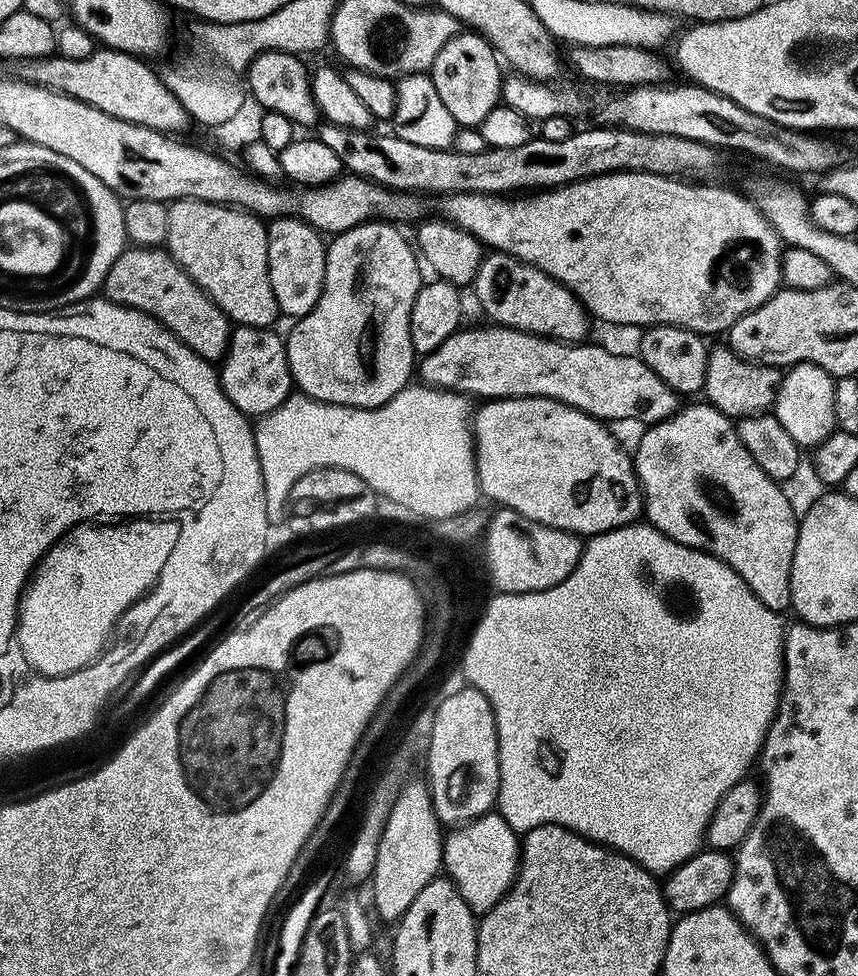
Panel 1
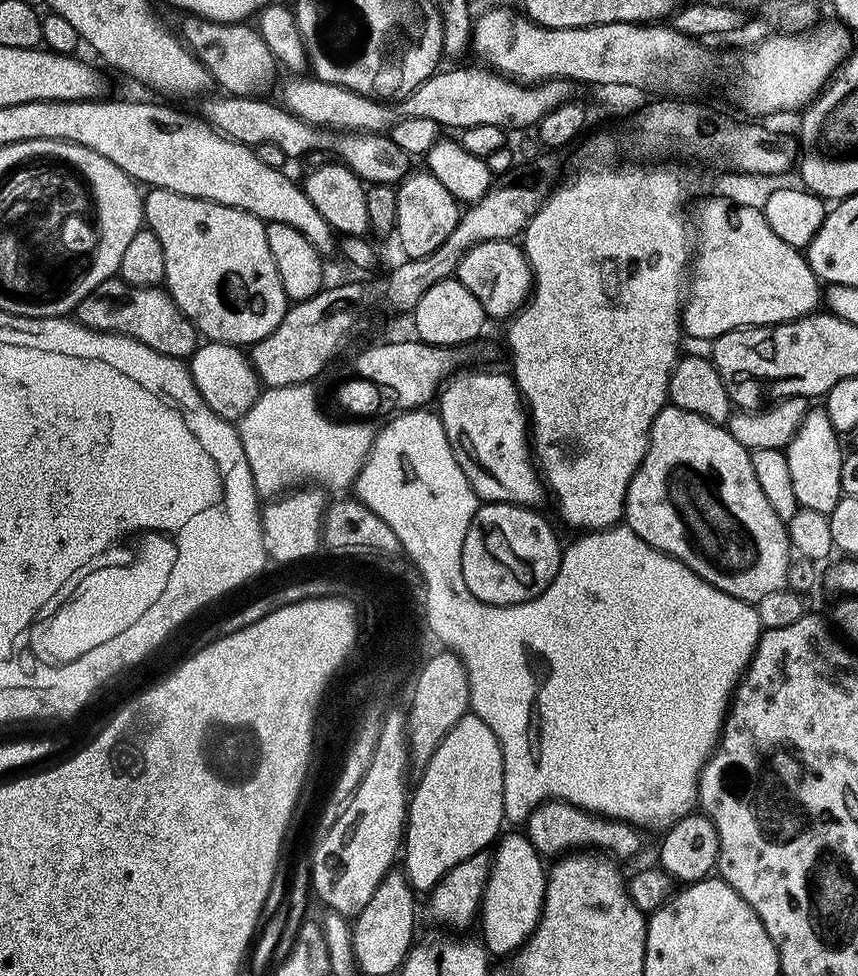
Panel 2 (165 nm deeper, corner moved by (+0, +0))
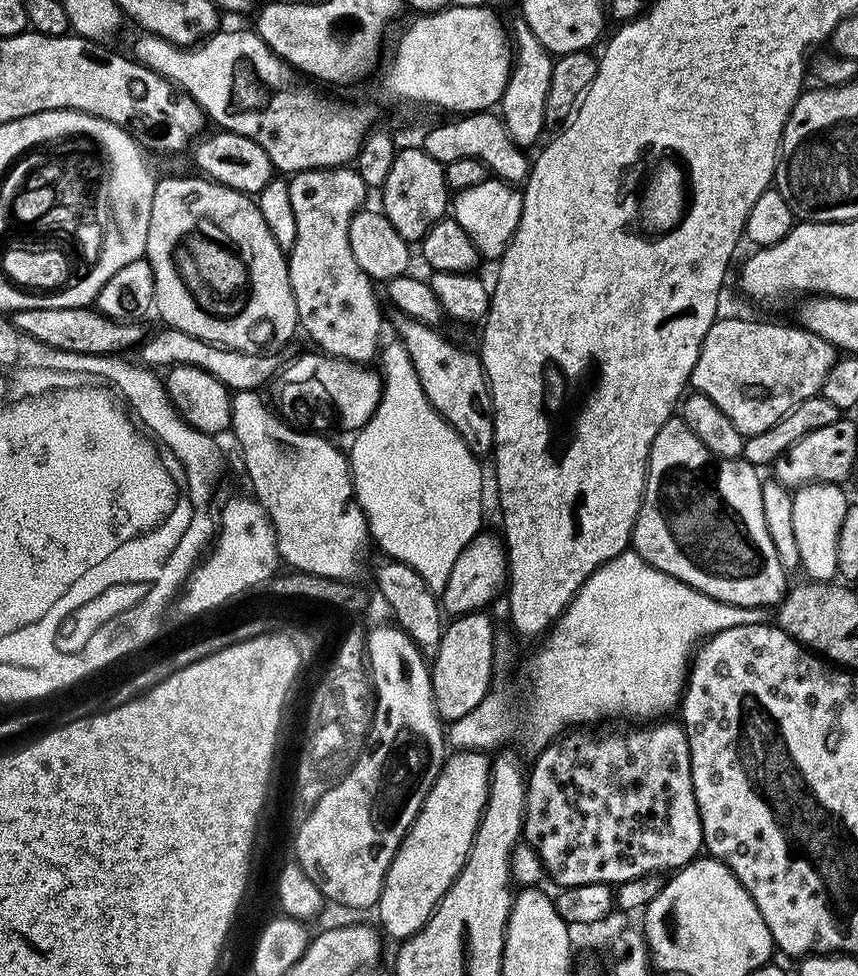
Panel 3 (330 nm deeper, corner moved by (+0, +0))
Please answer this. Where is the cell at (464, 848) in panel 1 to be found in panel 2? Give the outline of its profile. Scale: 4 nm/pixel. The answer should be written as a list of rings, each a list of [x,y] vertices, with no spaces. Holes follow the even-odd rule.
[[[512,832],[501,835],[492,852],[492,869],[480,899],[478,913],[479,935],[489,953],[496,958],[507,958],[519,950],[532,935],[540,920],[544,905],[546,864],[527,835]]]

